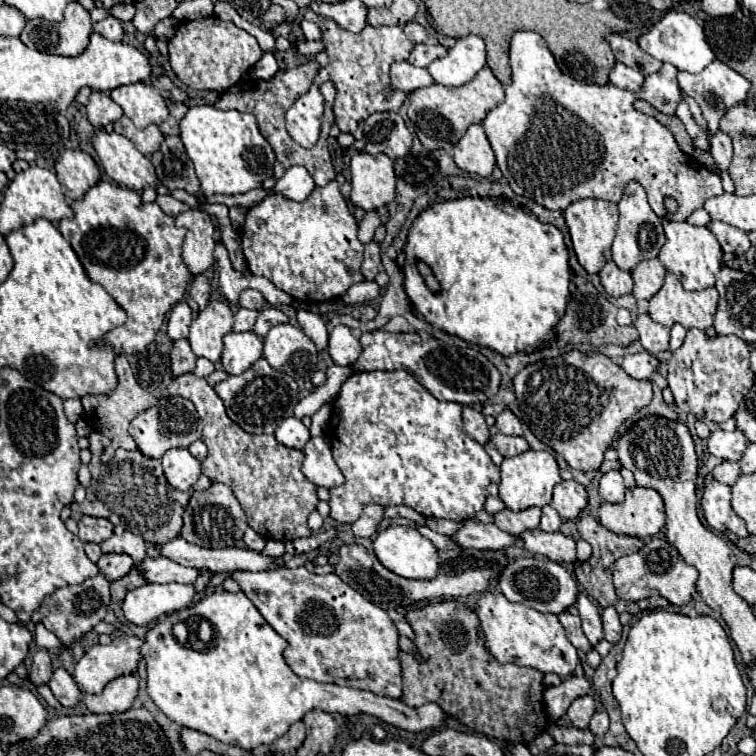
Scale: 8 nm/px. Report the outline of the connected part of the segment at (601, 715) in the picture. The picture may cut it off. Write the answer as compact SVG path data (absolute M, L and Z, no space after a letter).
M597 711L597 713L593 715L593 719L591 719L589 729L591 729L591 733L593 733L597 739L601 739L601 737L607 733L607 729L609 729L609 717L607 717L607 713L605 713L605 711Z

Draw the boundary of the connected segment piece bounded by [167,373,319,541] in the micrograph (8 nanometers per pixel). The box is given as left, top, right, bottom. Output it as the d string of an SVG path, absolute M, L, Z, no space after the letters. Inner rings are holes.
M193 373L175 377L167 391L171 395L183 395L195 403L199 419L203 421L203 443L209 449L207 459L201 463L203 475L207 475L211 483L219 481L231 487L243 511L247 513L249 527L261 537L275 541L291 541L311 535L307 517L317 509L319 499L317 485L311 483L301 471L301 463L305 459L303 451L279 445L275 435L253 435L243 431L227 417L225 405L213 387Z

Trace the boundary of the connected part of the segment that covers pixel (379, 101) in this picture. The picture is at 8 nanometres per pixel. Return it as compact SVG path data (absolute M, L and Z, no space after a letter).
M311 9L303 13L307 21L313 21L321 29L321 43L325 45L325 53L329 55L329 65L325 67L329 73L331 83L337 89L333 111L335 111L335 125L343 133L355 133L357 125L365 121L369 115L377 111L397 111L405 101L405 93L393 93L385 97L385 81L389 73L389 65L393 61L409 59L413 49L411 41L405 37L401 27L373 27L367 25L361 33L347 33L339 29L331 19L319 17Z

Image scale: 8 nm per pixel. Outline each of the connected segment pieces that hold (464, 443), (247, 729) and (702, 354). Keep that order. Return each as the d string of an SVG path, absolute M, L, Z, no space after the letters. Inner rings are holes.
M363 371L353 373L333 403L329 421L329 441L337 467L345 475L341 487L331 489L331 517L339 523L355 523L369 503L409 505L421 515L463 521L483 509L487 485L499 481L499 467L493 465L485 447L467 437L463 431L461 405L437 401L407 371Z
M215 591L213 595L201 599L197 605L189 609L181 609L177 613L167 615L165 619L157 621L153 627L149 627L141 653L147 659L147 691L149 697L155 701L155 705L177 725L195 729L201 733L207 733L215 737L221 743L237 745L241 749L257 749L259 745L269 745L275 739L283 737L289 727L305 717L311 709L323 709L329 713L341 713L341 715L375 715L377 719L395 725L397 729L407 731L423 731L423 729L439 729L445 713L439 709L439 705L423 705L419 709L411 709L409 705L401 703L399 699L391 697L379 697L369 691L341 687L335 683L317 683L313 679L301 679L297 677L291 667L283 659L283 651L287 647L287 641L273 631L273 627L261 617L257 607L251 603L251 599L243 593L227 593L227 591ZM193 619L191 625L195 625L199 619L207 619L213 627L213 645L203 643L197 639L197 629L189 633L189 639L185 643L179 643L177 635L173 633L173 627L181 621Z
M701 329L687 331L683 345L671 353L667 371L667 383L673 391L677 407L685 413L693 413L701 421L713 423L731 419L735 409L739 407L739 401L749 393L755 383L755 375L749 369L749 345L731 335L709 337Z

